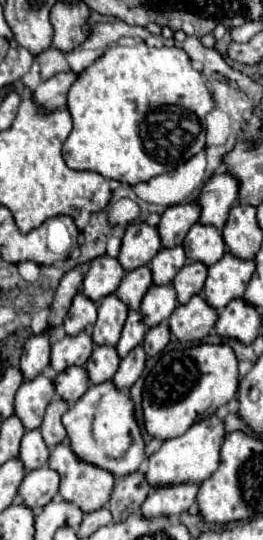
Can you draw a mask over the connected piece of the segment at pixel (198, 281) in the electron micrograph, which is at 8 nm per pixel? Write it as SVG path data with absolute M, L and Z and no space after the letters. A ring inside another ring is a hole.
M190 262L176 274L176 278L172 280L172 286L178 294L178 304L186 304L194 294L202 292L206 272L208 272L208 268L204 264Z

